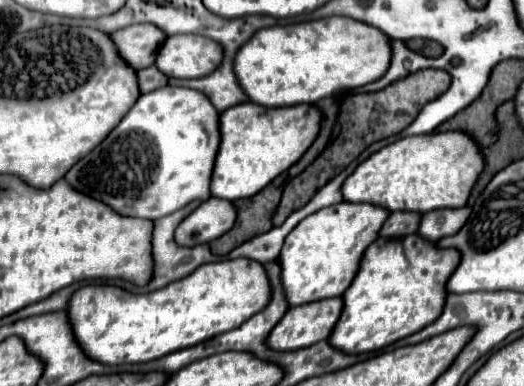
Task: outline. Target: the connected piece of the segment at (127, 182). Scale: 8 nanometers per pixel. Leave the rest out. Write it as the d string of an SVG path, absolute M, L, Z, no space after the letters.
M163 86L159 90L143 94L137 104L127 112L127 116L119 122L119 126L91 154L79 160L65 174L65 180L75 190L105 202L123 216L157 220L173 214L175 210L181 210L189 202L205 200L211 196L211 174L219 142L219 112L211 104L211 100L205 98L205 94L199 90Z

